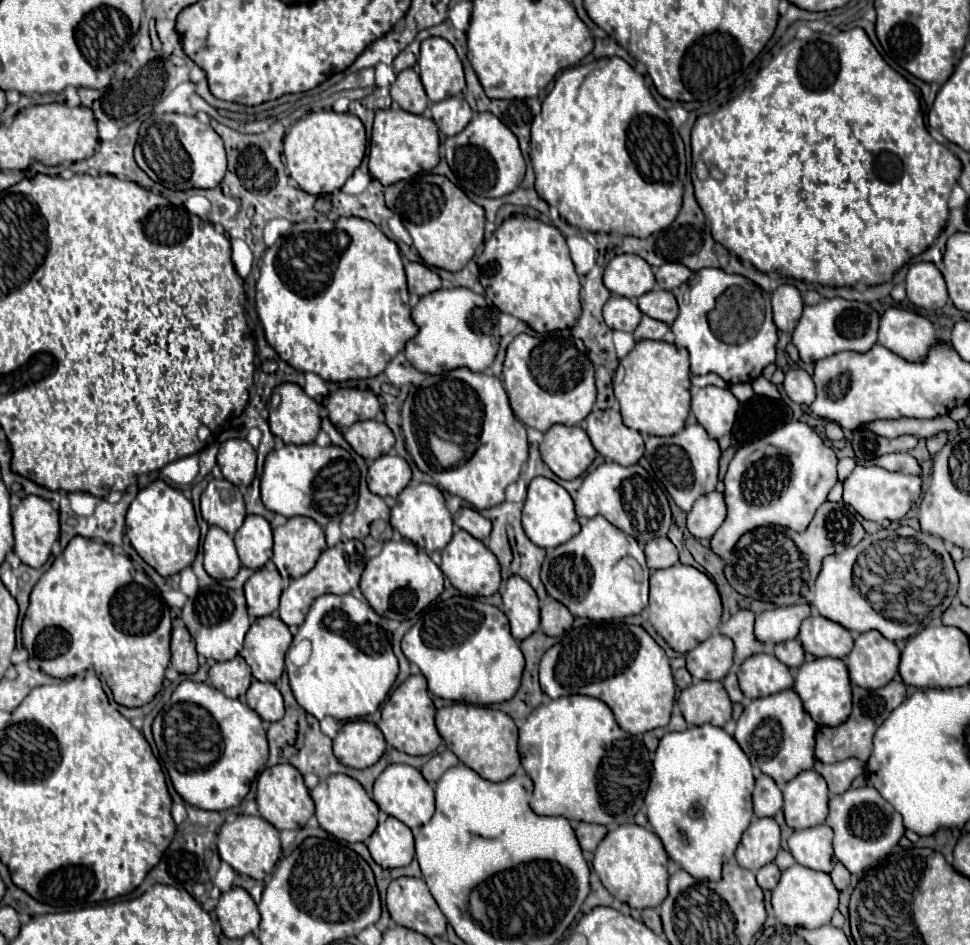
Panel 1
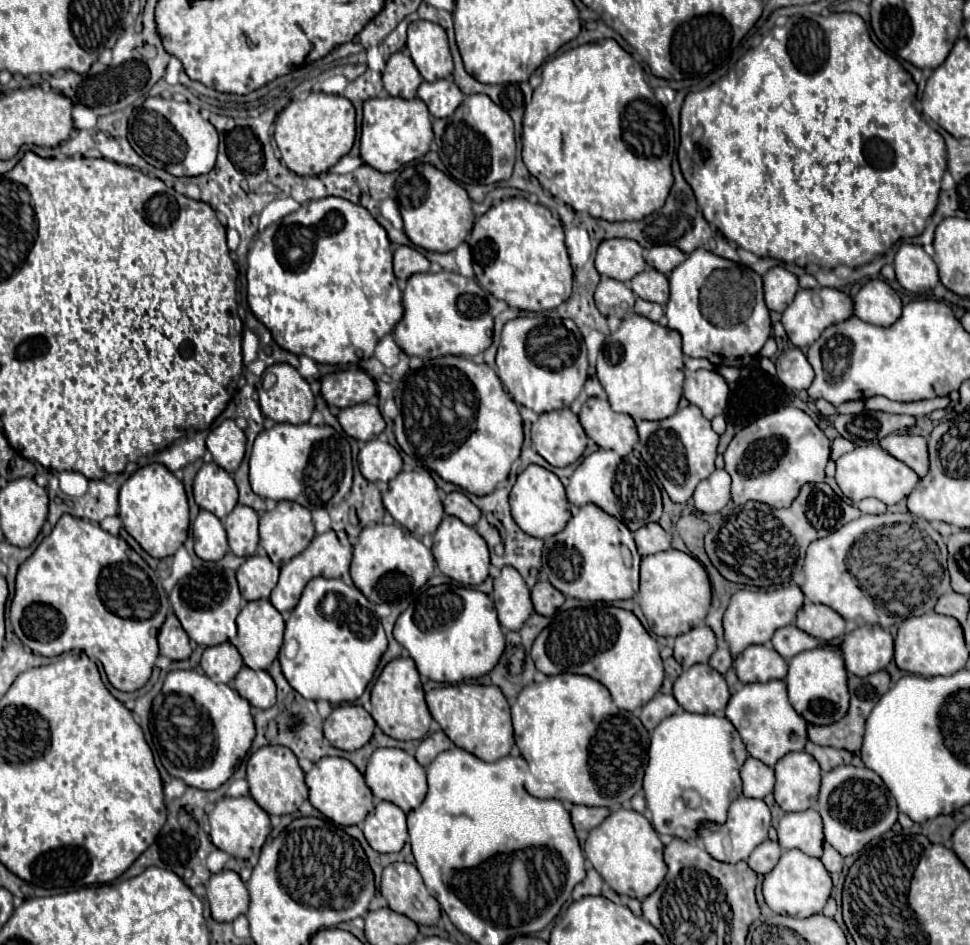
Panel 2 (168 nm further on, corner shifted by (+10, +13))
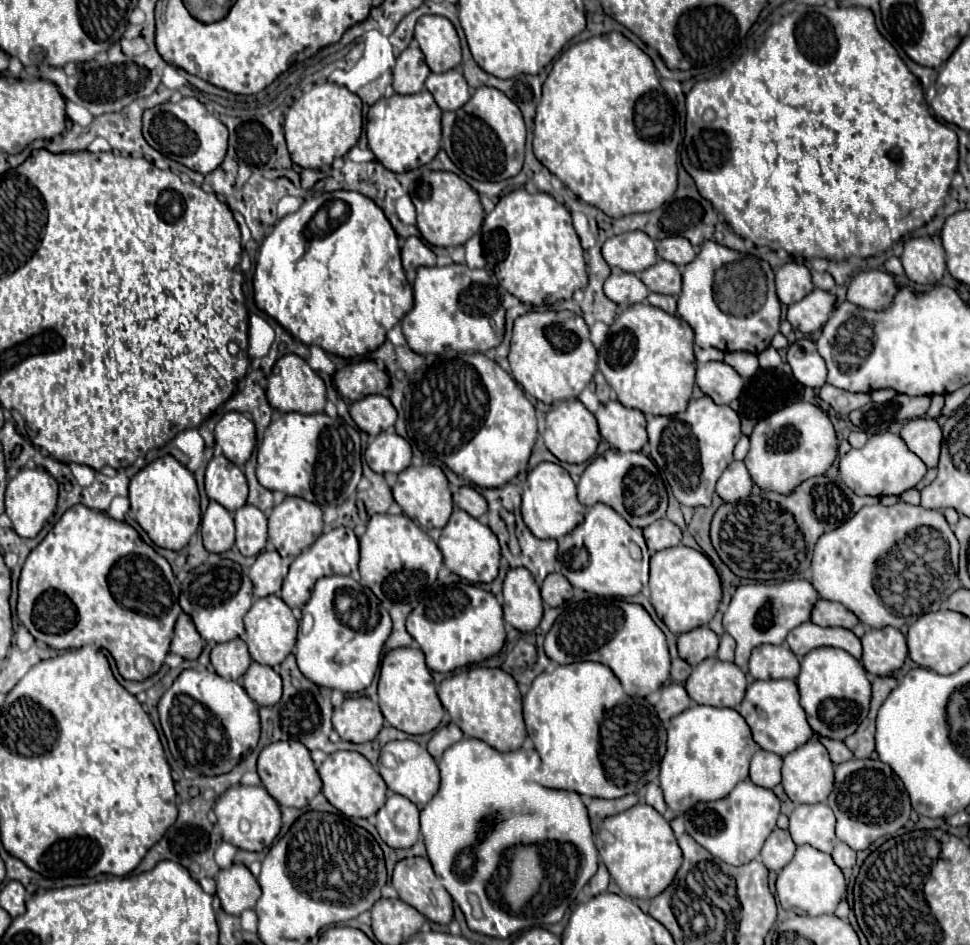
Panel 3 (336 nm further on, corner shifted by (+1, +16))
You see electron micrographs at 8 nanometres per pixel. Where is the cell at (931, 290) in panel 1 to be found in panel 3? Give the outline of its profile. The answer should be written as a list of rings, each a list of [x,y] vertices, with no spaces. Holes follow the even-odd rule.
[[[930,236],[908,240],[904,244],[900,260],[904,264],[906,276],[918,284],[936,284],[946,272],[944,248],[936,244]]]

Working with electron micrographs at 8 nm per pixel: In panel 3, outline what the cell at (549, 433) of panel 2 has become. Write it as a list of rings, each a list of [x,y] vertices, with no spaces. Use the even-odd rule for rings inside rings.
[[[574,398],[574,400],[564,400],[552,406],[552,410],[546,414],[546,424],[544,424],[544,434],[542,440],[546,448],[560,460],[560,462],[570,462],[570,464],[580,464],[586,462],[594,456],[598,444],[600,444],[600,432],[598,424],[592,412],[586,410],[586,406]]]

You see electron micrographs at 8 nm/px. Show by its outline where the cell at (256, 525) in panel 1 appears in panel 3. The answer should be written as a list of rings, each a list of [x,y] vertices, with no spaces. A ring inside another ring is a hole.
[[[246,504],[234,514],[236,546],[242,556],[258,556],[266,546],[266,516],[262,510]]]

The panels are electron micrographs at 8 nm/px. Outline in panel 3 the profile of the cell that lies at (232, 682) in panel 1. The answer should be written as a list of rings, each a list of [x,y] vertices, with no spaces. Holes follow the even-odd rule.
[[[234,638],[224,644],[216,644],[212,648],[210,660],[212,660],[214,670],[222,678],[230,678],[230,680],[238,680],[252,664],[252,658],[248,654],[248,646],[240,638]]]

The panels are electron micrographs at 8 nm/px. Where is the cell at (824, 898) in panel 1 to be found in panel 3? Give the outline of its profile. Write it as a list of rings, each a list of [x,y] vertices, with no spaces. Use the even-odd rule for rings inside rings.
[[[798,846],[792,862],[778,872],[776,880],[776,894],[784,910],[802,910],[808,916],[822,916],[834,914],[836,906],[842,900],[846,890],[846,880],[842,870],[834,864],[830,854],[818,852],[812,846]]]

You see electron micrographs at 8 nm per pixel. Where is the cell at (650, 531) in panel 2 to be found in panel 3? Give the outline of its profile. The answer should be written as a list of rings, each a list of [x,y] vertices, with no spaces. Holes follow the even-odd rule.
[[[660,518],[644,528],[644,538],[650,552],[658,552],[664,548],[672,548],[680,544],[682,532],[676,524],[672,524],[668,518]]]

